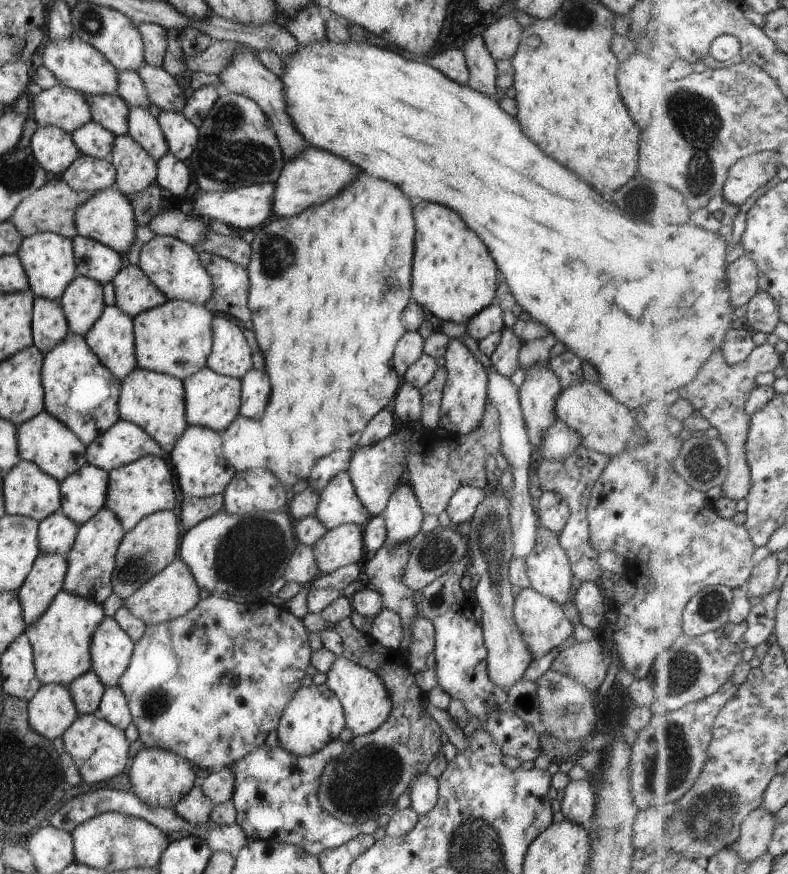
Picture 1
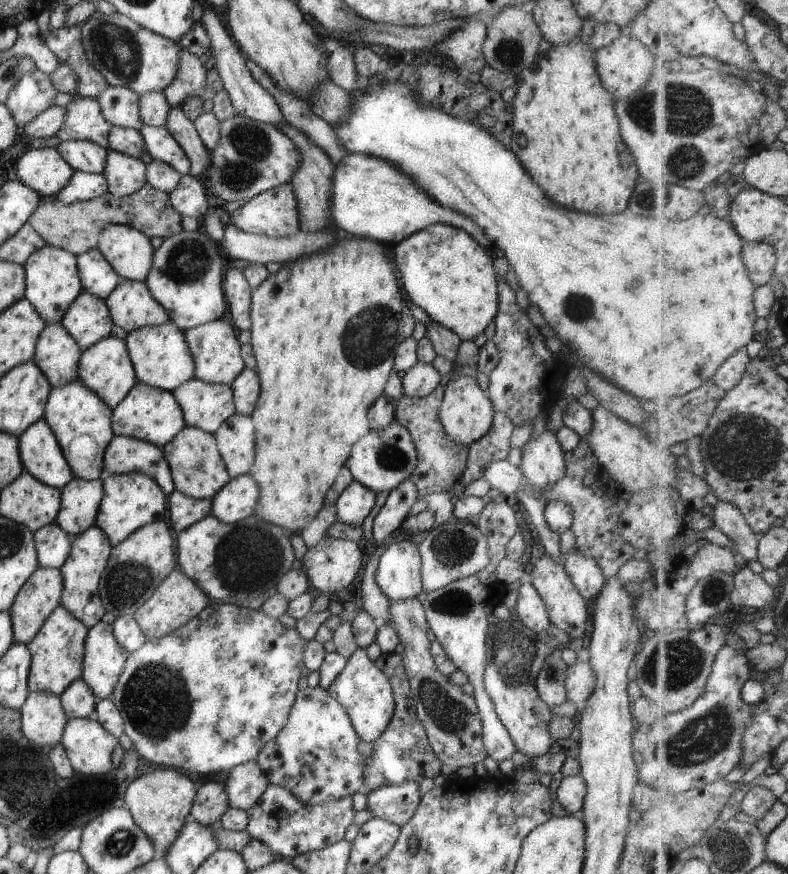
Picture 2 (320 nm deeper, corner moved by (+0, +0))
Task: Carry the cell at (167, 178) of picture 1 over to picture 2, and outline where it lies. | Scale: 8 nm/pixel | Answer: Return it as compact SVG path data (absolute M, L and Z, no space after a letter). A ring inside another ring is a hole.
M188 174L181 175L179 184L169 190L168 198L171 207L180 216L202 218L207 212L207 198L205 185L199 178Z

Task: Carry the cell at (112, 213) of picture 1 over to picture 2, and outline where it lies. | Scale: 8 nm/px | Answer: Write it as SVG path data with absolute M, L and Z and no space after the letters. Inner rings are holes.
M105 224L97 234L96 248L120 279L145 281L153 253L145 234L125 224Z

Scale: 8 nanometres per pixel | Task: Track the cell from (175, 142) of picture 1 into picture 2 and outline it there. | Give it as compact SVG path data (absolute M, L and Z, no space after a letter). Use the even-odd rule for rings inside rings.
M143 125L138 131L145 148L155 160L169 164L179 175L189 173L191 164L179 142L163 127Z

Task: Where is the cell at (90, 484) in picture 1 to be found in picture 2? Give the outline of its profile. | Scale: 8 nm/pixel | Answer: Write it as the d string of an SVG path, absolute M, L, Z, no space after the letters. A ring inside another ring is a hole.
M72 477L60 489L59 512L55 523L72 538L94 526L95 518L103 498L101 479L84 480Z

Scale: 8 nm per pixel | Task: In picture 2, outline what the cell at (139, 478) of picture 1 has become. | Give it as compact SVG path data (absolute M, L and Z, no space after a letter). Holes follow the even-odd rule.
M141 472L122 473L105 477L103 498L99 504L94 526L99 528L111 544L122 542L131 532L152 521L167 519L167 495L159 484Z

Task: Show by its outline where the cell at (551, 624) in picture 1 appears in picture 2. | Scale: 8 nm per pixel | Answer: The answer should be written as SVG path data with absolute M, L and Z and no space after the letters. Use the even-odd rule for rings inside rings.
M526 580L522 581L517 588L517 600L515 600L513 613L535 633L546 630L550 624L543 600Z

